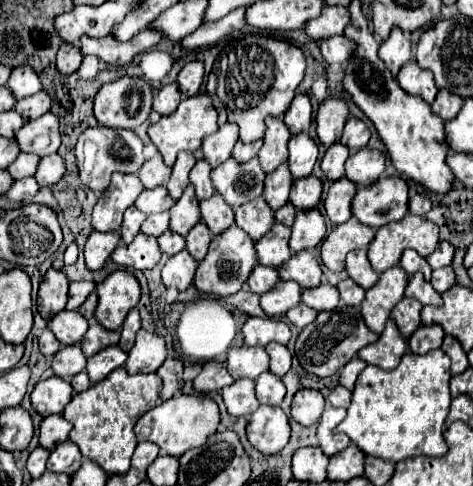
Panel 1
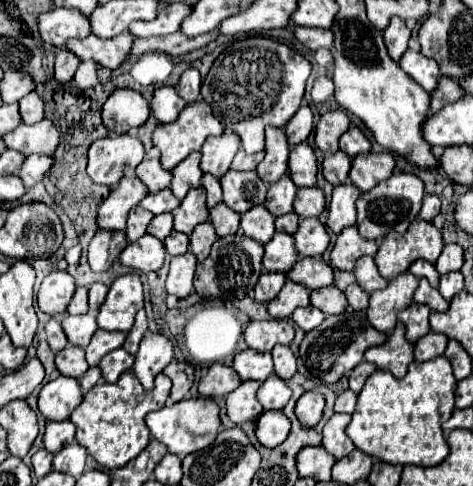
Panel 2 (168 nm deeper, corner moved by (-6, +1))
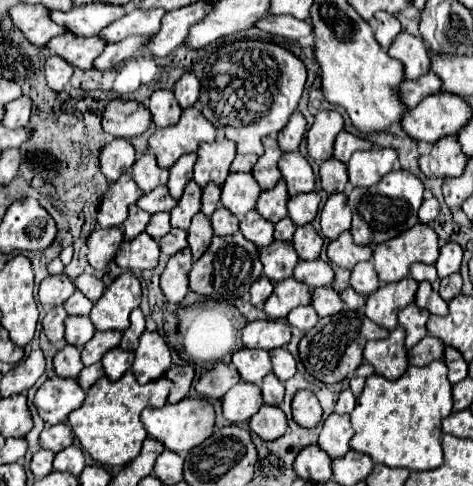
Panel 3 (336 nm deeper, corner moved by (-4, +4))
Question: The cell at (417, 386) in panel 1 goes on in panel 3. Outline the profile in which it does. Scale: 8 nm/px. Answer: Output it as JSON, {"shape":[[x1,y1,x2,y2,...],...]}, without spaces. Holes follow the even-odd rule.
{"shape":[[434,360,422,368,408,366,398,380,372,374,352,412,352,450,368,454,374,462,390,468,434,470,444,462,442,420,452,412,452,384,448,382,444,360]]}

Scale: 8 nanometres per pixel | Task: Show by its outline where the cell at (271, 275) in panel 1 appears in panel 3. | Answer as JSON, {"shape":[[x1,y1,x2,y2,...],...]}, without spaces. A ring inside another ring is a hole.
{"shape":[[260,276,260,278,258,278,254,284,252,284,252,288,250,288,252,304,254,304,254,306,258,306,258,304,264,304,264,302,270,298,272,290,274,290,274,284,272,284,272,280,268,280,266,276]]}

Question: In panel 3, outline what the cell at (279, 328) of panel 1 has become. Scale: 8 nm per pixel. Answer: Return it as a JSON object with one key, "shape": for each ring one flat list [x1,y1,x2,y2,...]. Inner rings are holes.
{"shape":[[256,320,242,330,242,342,248,348,272,350,290,342,290,324,284,320]]}

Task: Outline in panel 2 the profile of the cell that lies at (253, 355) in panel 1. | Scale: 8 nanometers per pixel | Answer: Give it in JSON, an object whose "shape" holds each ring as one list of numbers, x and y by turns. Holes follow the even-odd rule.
{"shape":[[240,351,234,357,234,371,240,375,242,381,264,381,272,373,272,355,260,351]]}

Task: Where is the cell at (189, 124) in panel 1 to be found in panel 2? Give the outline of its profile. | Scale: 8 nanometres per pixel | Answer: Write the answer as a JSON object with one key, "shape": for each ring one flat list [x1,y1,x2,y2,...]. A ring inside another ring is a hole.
{"shape":[[196,101,184,107,176,123,158,125,152,141,162,155,162,167,174,169,192,151,200,151,206,137,218,137,222,131,224,127,212,115,212,107,206,101]]}

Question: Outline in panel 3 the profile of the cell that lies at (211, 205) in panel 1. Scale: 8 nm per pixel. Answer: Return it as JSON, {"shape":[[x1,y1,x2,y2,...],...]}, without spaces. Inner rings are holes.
{"shape":[[220,206,212,216,210,216,212,228,216,236,230,236,232,232,238,230,240,220,236,216,232,216,232,212,228,212,224,206]]}

